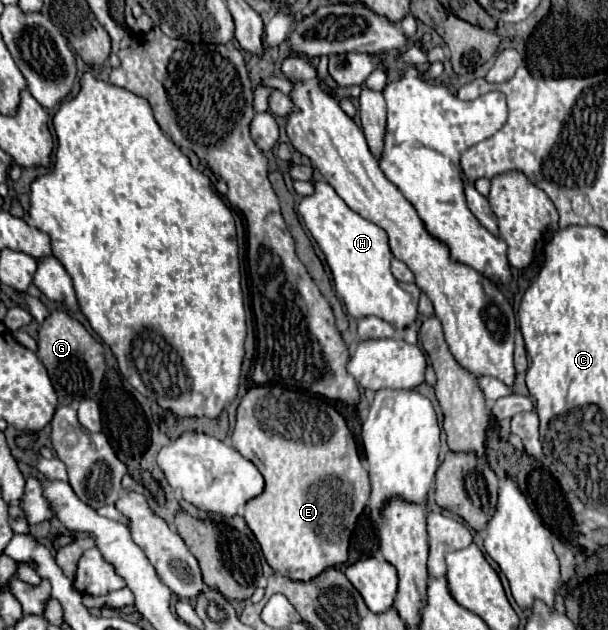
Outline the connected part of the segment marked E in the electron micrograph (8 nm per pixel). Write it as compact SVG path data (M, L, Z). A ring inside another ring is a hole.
M254 386L252 390L248 390L238 406L232 446L244 458L248 458L266 480L264 492L256 500L250 500L244 510L244 520L252 530L254 538L258 540L266 562L274 572L290 580L310 582L326 568L340 566L348 560L350 536L370 498L372 488L370 488L368 472L360 464L356 442L344 418L334 410L334 406L326 398L316 398L316 400L302 402L302 406L306 404L306 408L304 408L304 414L300 414L296 420L292 416L290 404L294 406L300 396L302 394L296 394L294 390L282 390L274 386ZM350 462L356 462L356 468L352 468Z

